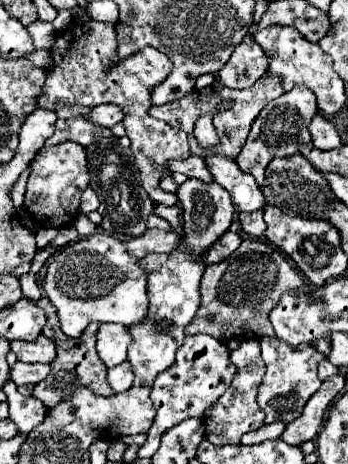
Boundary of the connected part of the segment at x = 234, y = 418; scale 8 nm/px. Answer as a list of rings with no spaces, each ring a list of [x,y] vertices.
[[[243,339],[237,349],[229,351],[231,363],[237,367],[237,373],[231,381],[231,387],[211,405],[211,409],[205,413],[205,439],[213,445],[239,445],[241,437],[249,431],[255,431],[263,425],[263,411],[259,411],[259,405],[255,403],[255,391],[259,389],[261,377],[265,375],[265,363],[261,359],[259,341],[257,339]]]

